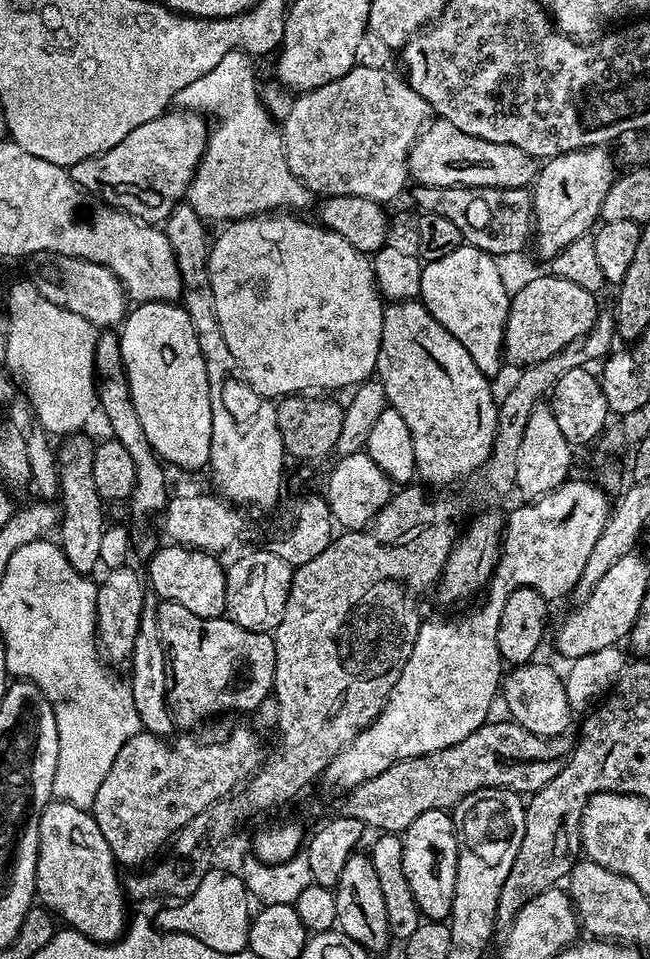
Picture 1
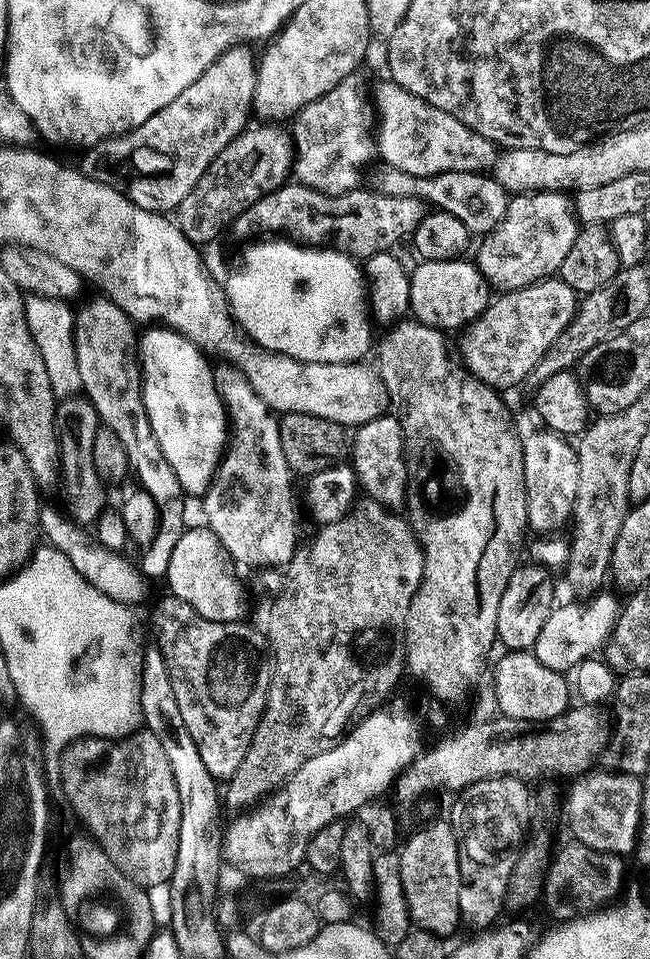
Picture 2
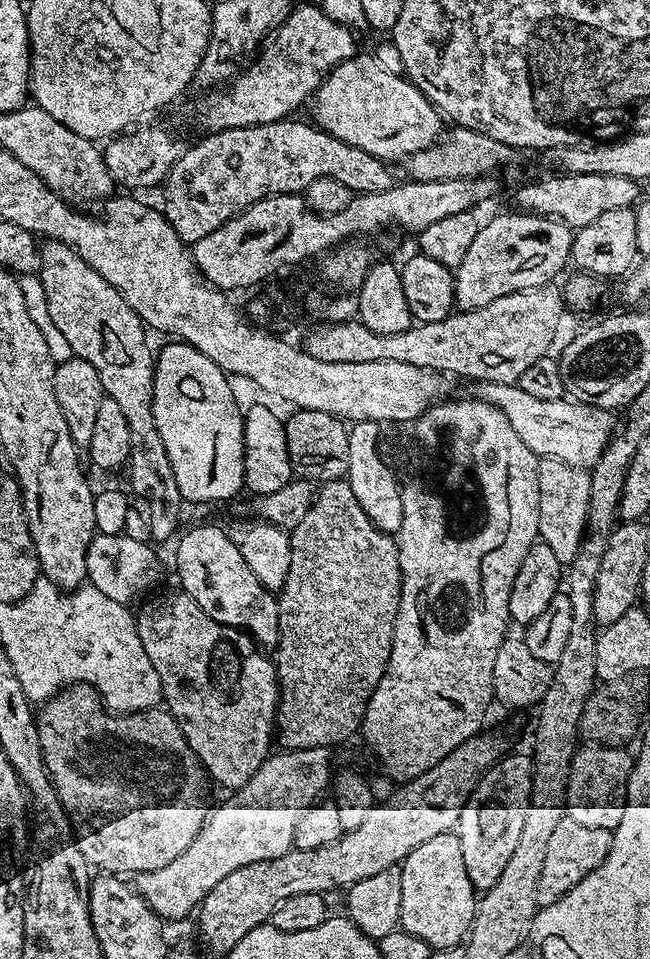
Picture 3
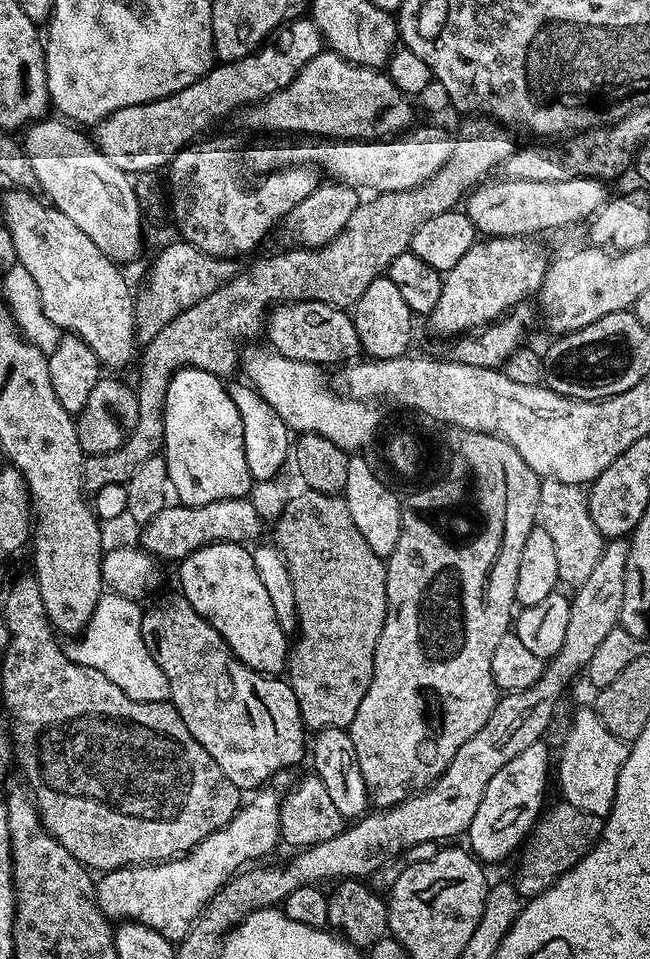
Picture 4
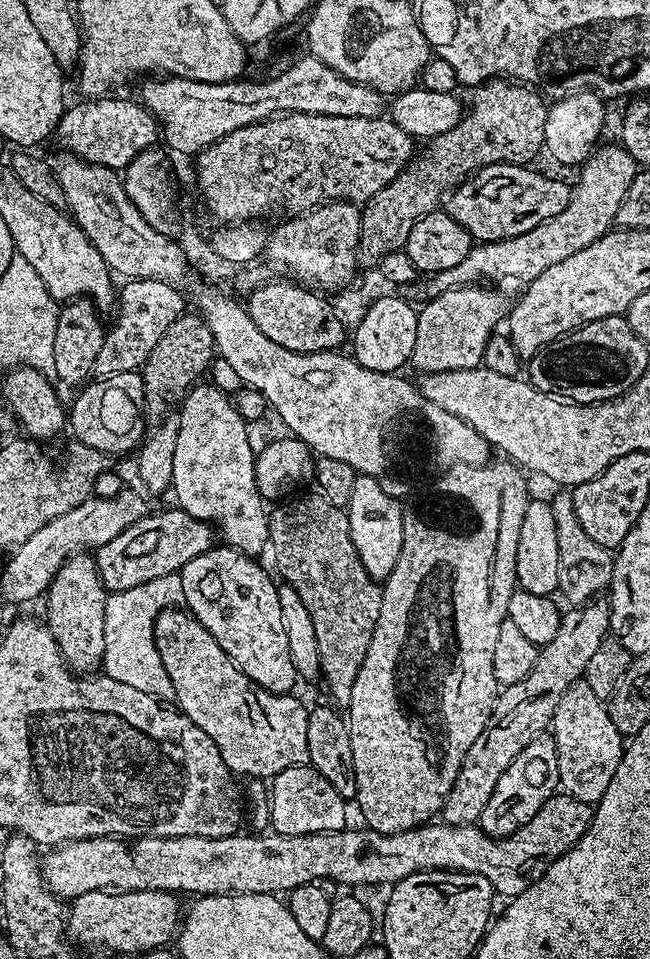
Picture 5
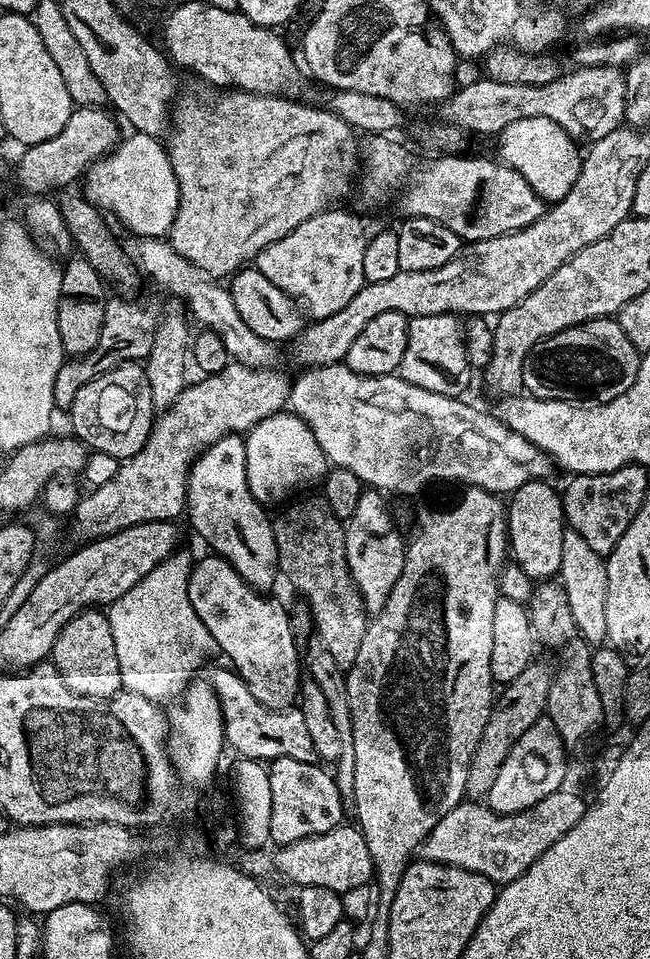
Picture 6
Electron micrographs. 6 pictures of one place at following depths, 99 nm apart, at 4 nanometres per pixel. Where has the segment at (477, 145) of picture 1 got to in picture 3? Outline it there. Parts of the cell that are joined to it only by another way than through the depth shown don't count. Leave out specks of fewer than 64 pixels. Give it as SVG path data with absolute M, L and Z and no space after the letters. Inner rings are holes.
M357 54L351 56L346 62L334 66L334 70L328 72L324 81L312 93L311 104L310 120L316 127L350 146L358 146L358 150L366 150L370 154L379 156L385 162L400 159L403 161L418 150L426 150L442 135L442 127L440 128L442 116L436 105L431 104L423 92L417 90L403 75L390 74L389 71L382 70L382 66L378 64L375 55L372 54L368 54L368 56Z

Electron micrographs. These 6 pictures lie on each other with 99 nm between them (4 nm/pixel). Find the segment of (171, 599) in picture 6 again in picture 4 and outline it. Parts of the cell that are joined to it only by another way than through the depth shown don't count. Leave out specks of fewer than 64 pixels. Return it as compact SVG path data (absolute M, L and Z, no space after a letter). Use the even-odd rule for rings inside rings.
M115 594L101 595L87 626L78 638L73 639L76 641L72 645L67 645L66 651L75 664L90 666L106 674L106 678L110 678L110 682L114 682L114 686L118 686L118 690L130 698L142 702L167 701L166 674L162 674L142 642L140 623L143 617L144 613L137 601Z

